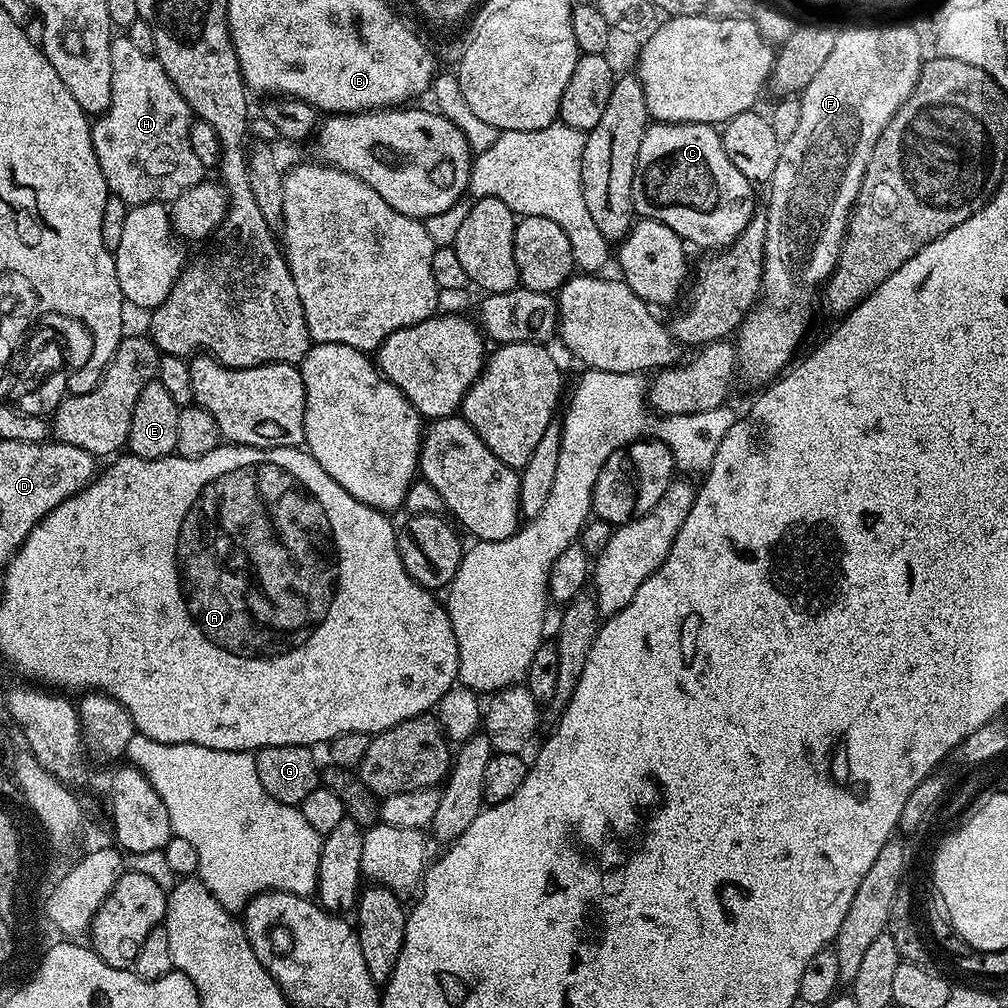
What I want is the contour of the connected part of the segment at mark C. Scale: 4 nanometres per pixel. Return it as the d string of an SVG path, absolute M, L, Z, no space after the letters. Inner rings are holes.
M649 123L642 138L642 146L638 146L638 162L636 163L634 186L632 187L632 207L637 217L646 220L657 220L666 226L670 226L670 230L674 230L674 234L678 234L680 239L689 245L697 244L700 248L708 248L704 250L723 250L739 239L757 211L756 200L752 197L752 192L754 192L753 184L745 176L738 174L738 170L734 167L734 162L730 162L730 158L726 154L721 133L713 125Z

